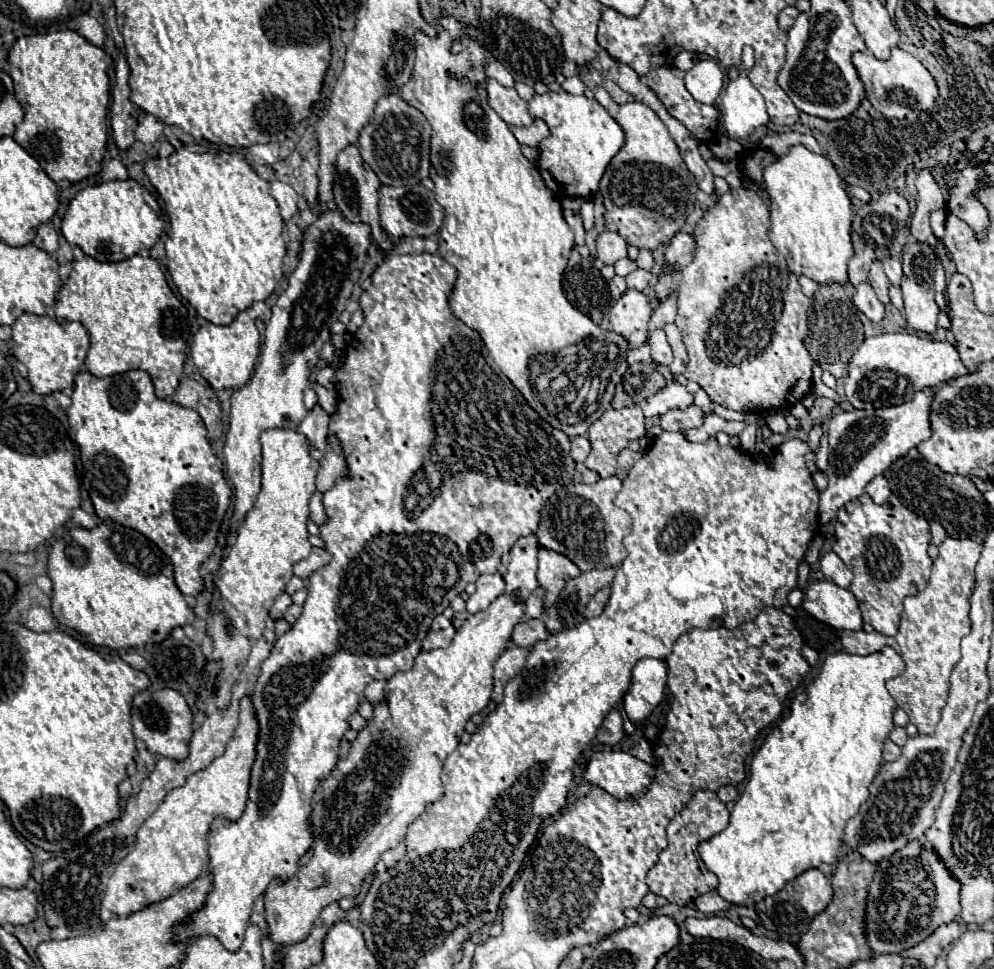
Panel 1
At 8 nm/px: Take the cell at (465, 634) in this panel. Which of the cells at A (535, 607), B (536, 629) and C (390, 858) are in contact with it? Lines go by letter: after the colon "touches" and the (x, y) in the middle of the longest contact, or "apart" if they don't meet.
A: touches (522, 613)
B: touches (512, 631)
C: touches (391, 848)

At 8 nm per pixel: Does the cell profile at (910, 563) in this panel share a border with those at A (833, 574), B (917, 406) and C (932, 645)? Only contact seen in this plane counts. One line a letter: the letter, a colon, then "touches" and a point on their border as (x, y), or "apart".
A: touches (845, 565)
B: touches (846, 503)
C: touches (903, 606)

